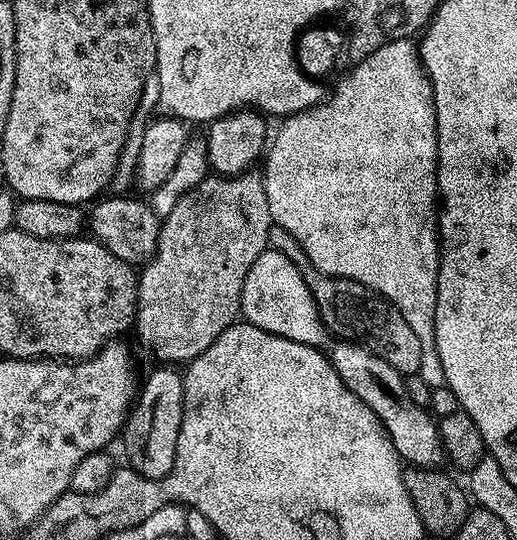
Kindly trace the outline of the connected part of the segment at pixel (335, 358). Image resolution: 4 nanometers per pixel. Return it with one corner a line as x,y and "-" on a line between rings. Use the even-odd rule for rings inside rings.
271,249
262,252
258,261
250,265
250,273
246,273
246,281
240,294
240,315
271,335
286,337
302,345
326,348
328,360
338,377
342,377
346,389
350,389
350,393
354,393
354,397
358,397
362,405
368,406
376,414
405,464
436,469
441,466
440,462
445,462
437,420
425,408
414,405
408,393
405,376
396,371
394,365
386,365
386,361
382,361
359,343
332,341
329,347
326,346
328,339
330,340
330,332
320,320
318,305
302,277
297,260

